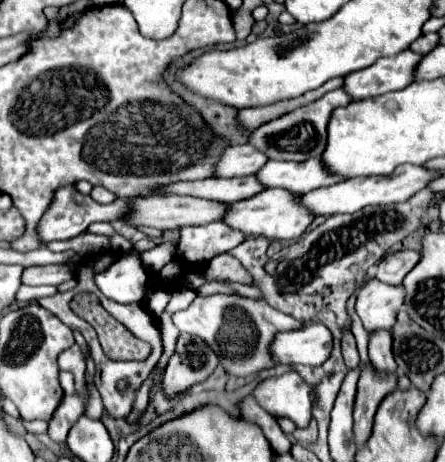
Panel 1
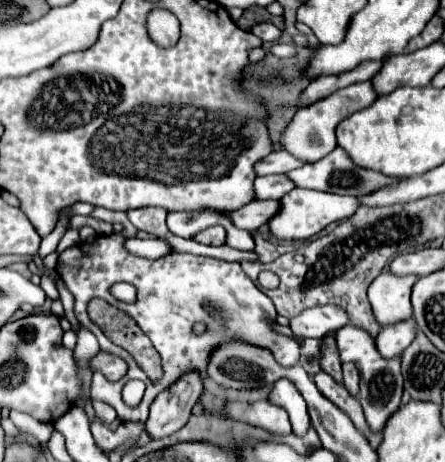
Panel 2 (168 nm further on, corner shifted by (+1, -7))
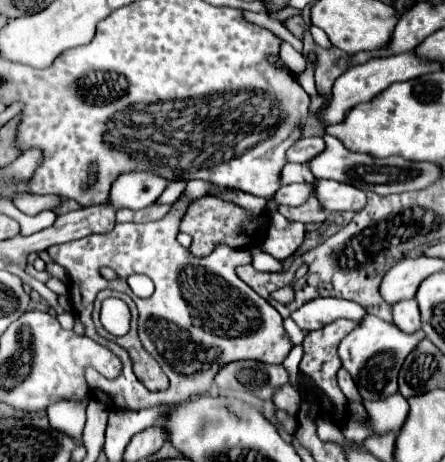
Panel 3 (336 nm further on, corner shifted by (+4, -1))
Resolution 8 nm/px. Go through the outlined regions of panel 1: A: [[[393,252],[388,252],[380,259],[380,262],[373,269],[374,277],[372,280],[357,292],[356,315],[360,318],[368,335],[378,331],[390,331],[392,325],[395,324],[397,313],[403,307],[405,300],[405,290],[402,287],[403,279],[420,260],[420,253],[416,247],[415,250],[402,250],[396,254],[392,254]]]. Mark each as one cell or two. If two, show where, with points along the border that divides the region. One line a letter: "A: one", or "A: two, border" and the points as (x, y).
A: two, border (374, 277), (391, 285), (401, 285)

